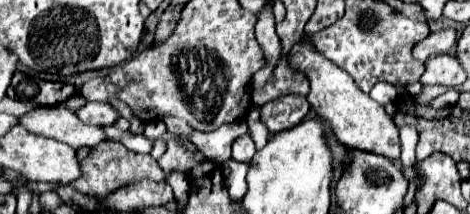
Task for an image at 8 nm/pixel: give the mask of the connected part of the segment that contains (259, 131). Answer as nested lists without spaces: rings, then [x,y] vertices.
[[[257,109],[257,111],[251,111],[251,113],[247,115],[247,123],[249,123],[249,135],[251,135],[253,141],[255,141],[255,147],[261,149],[261,147],[267,143],[267,139],[269,139],[269,131],[267,131],[267,127],[259,121],[259,109]]]

